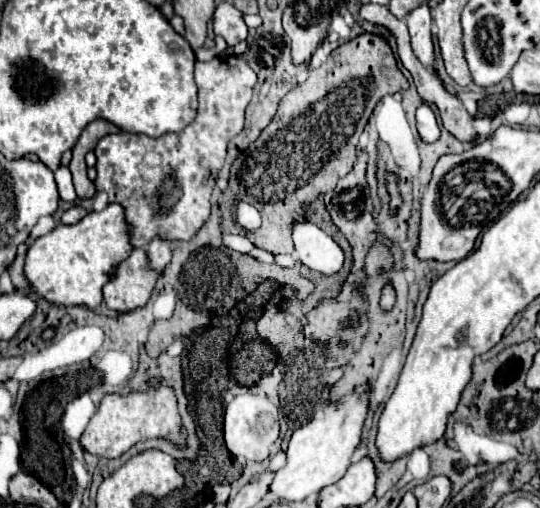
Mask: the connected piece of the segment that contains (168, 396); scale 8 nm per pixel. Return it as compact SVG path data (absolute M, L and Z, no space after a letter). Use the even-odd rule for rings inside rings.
M159 380L159 392L133 390L127 396L111 394L111 398L103 398L79 442L89 454L95 454L101 458L119 458L131 446L149 438L165 438L175 448L183 448L187 440L187 432L181 424L181 416L177 410L175 390L167 384L161 384L161 380Z

